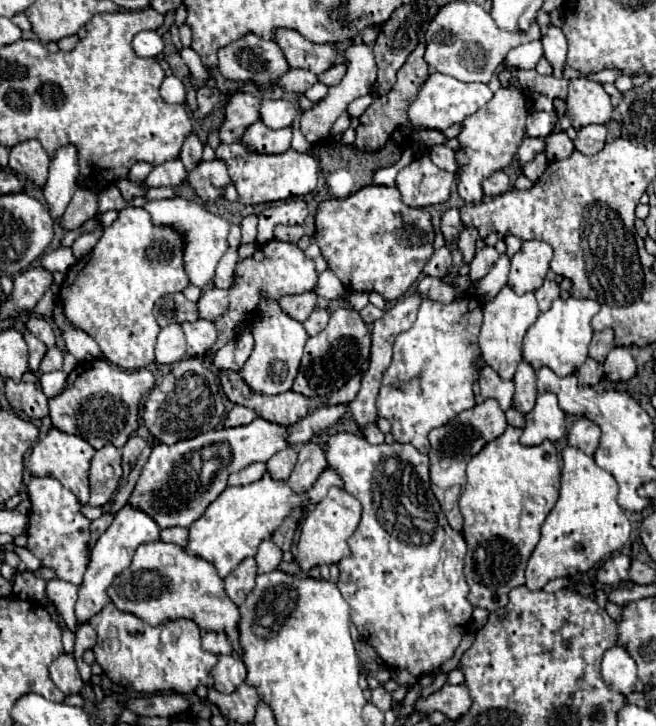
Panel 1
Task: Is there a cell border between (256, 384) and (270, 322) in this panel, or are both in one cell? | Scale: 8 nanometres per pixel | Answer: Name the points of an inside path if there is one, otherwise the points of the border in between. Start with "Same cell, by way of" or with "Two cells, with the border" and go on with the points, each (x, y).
Same cell, by way of (262, 352)

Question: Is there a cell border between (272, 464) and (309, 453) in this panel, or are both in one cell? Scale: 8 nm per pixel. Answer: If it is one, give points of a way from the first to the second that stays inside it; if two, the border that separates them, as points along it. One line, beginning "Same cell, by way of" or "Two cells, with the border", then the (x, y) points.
Two cells, with the border (287, 481), (287, 479), (290, 477), (290, 474), (292, 473), (292, 470), (295, 468), (297, 462), (298, 448)

